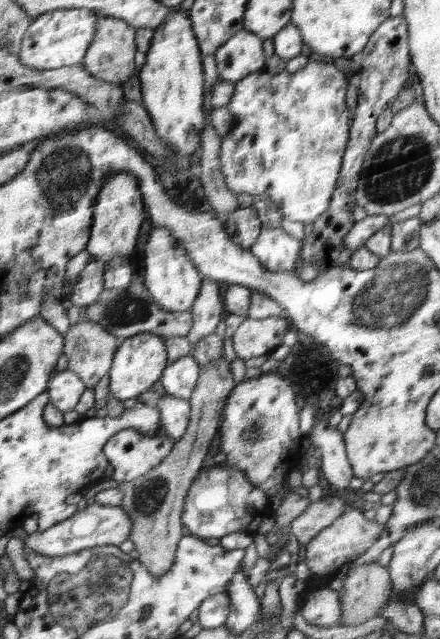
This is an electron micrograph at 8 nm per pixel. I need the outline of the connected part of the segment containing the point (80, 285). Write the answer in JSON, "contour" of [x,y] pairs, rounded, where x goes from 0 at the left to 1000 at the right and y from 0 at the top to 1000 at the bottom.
{"contour":[[[207,399],[202,413],[166,444],[157,477],[182,479],[189,485],[220,474],[225,460],[239,452],[239,426],[241,412]]]}

